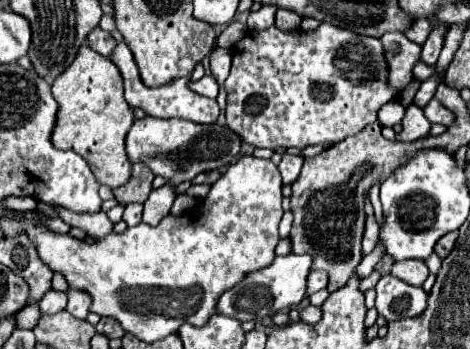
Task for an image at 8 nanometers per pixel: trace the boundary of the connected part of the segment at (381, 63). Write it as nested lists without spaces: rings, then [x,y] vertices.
[[[320,22],[320,26],[316,30],[308,30],[308,32],[282,32],[276,26],[270,26],[268,30],[254,31],[254,34],[246,36],[234,46],[232,52],[232,70],[230,76],[226,78],[226,124],[230,130],[234,130],[236,134],[240,134],[244,138],[244,142],[250,142],[252,146],[266,146],[266,148],[306,148],[312,144],[322,144],[322,142],[342,142],[348,136],[354,136],[358,132],[362,132],[368,124],[376,122],[376,112],[380,110],[380,106],[384,106],[386,102],[396,98],[396,88],[388,84],[388,62],[384,58],[384,46],[380,42],[380,38],[370,38],[370,36],[360,36],[354,34],[352,30],[342,30],[338,26],[332,26],[330,22]]]

